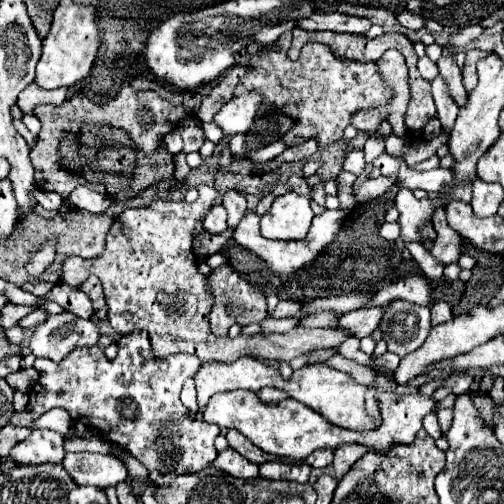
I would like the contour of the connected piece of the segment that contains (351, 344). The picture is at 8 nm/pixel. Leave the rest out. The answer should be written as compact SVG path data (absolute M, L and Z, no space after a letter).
M356 337L348 338L348 340L345 340L336 349L342 356L353 359L361 365L370 366L372 364L372 356L360 350L360 340Z

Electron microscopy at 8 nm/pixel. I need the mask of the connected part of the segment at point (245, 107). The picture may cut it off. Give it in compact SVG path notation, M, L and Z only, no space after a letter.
M246 92L244 96L236 96L228 100L220 112L214 116L214 122L222 128L224 136L246 134L252 126L252 118L262 102L262 96L256 92Z

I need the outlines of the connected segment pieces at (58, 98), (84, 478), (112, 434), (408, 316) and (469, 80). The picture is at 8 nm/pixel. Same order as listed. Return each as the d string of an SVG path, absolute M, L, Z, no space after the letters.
M36 82L28 84L20 96L18 96L18 106L24 114L32 114L32 110L40 104L52 104L60 106L66 100L66 88L56 88L56 90L42 90Z
M68 452L62 466L76 480L76 484L108 488L128 478L126 466L120 458L112 454L92 454L92 452Z
M132 332L130 348L128 338L126 344L120 342L118 356L114 360L108 360L98 346L92 346L92 348L76 348L72 356L64 358L58 364L52 360L36 358L34 368L38 370L40 378L30 390L30 402L26 410L16 412L12 416L10 422L14 426L32 426L32 422L46 410L62 406L70 412L70 416L76 422L82 422L88 428L96 428L104 440L120 444L124 450L136 456L148 468L150 480L158 486L168 486L178 474L200 472L200 468L214 462L218 454L214 448L214 438L220 434L220 428L216 428L216 424L208 424L202 420L188 420L188 416L184 414L184 406L180 402L180 390L184 386L184 380L192 378L198 372L200 360L190 354L174 354L166 360L154 358L146 332Z
M396 300L396 304L392 302L380 322L388 350L398 356L406 356L408 352L420 348L430 328L430 308L406 300Z
M470 50L466 54L462 73L462 83L464 88L466 88L466 92L472 92L472 88L476 88L476 82L478 82L476 60L482 58L482 56L484 56L484 52L480 52L480 50Z

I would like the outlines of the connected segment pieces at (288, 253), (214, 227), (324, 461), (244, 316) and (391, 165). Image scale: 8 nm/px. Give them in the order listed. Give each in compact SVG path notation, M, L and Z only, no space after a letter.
M326 210L326 212L318 214L318 216L314 216L314 222L312 222L310 232L308 232L306 238L302 238L302 240L268 240L268 238L264 238L264 236L260 234L260 226L258 226L260 216L252 212L252 214L246 214L246 216L240 220L240 224L236 226L236 230L234 230L234 240L236 240L244 250L248 250L248 252L256 254L260 260L264 260L264 266L266 266L268 272L272 272L272 274L276 274L276 276L280 276L280 278L292 278L292 276L296 276L300 270L312 266L312 264L316 262L316 258L320 256L320 252L322 252L328 244L332 244L332 240L338 236L338 232L340 232L340 228L342 228L344 218L346 218L346 210Z
M214 204L202 224L204 224L204 230L210 232L210 234L224 232L224 228L228 228L228 224L226 224L226 208L222 204Z
M314 450L310 454L310 466L312 468L324 468L332 464L332 450Z
M222 264L220 268L214 268L206 276L206 286L216 300L210 312L210 328L216 336L226 336L228 330L234 324L248 326L248 324L258 324L266 318L266 296L254 288L250 282L246 282L236 270L232 270L228 264Z
M386 152L379 155L374 161L373 165L376 168L379 168L382 175L388 176L391 175L394 171L398 171L398 164L395 162L394 158L391 158Z

